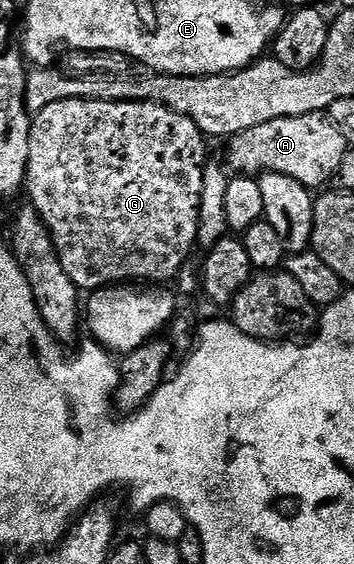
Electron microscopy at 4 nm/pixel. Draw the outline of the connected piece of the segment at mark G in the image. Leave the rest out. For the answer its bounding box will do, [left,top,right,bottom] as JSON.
[25,99,208,291]

